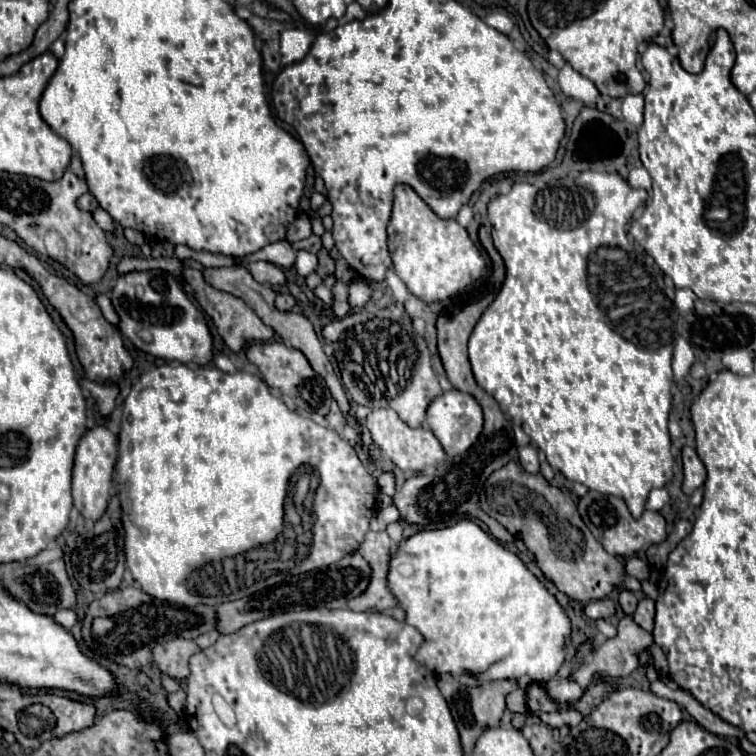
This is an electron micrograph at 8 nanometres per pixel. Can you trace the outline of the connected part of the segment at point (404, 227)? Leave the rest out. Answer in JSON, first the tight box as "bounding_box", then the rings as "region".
{"bounding_box":[388,185,486,303],"region":[[[408,185],[394,187],[388,247],[398,277],[426,303],[459,295],[486,273],[486,261],[468,231],[456,219],[440,219]]]}

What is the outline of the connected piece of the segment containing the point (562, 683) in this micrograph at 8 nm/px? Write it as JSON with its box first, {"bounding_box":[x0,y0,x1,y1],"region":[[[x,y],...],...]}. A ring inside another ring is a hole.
{"bounding_box":[548,675,584,705],"region":[[[554,675],[548,681],[548,695],[552,701],[556,701],[560,705],[570,705],[570,703],[576,703],[584,695],[584,691],[574,681],[568,681],[564,677]]]}

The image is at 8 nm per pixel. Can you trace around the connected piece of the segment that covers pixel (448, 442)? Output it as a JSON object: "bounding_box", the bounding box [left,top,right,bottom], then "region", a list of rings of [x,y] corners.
{"bounding_box":[426,391,482,455],"region":[[[444,391],[442,395],[434,397],[426,411],[426,425],[436,435],[436,439],[442,443],[444,451],[448,455],[462,455],[470,449],[470,445],[476,441],[476,437],[482,431],[482,409],[472,395],[462,391]]]}

